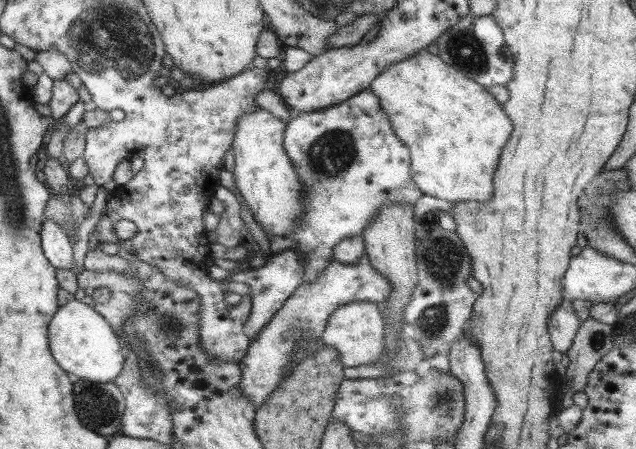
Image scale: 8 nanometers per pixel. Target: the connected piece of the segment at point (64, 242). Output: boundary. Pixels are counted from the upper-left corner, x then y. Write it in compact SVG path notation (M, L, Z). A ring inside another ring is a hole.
M43 220L41 230L43 254L56 269L70 270L73 265L72 243L61 226Z

